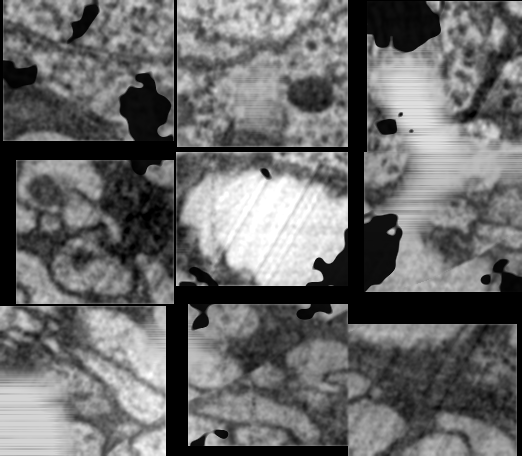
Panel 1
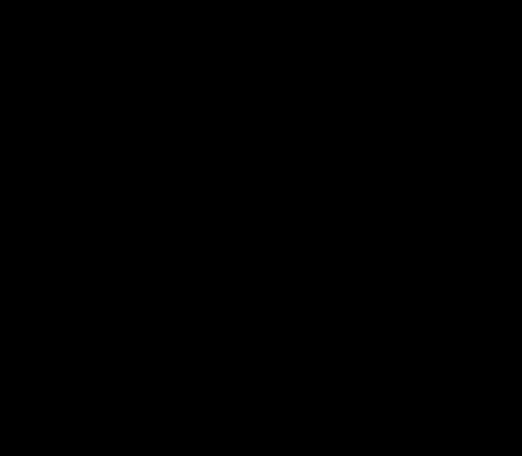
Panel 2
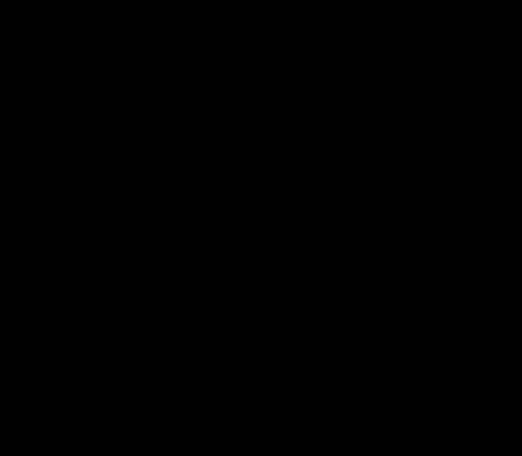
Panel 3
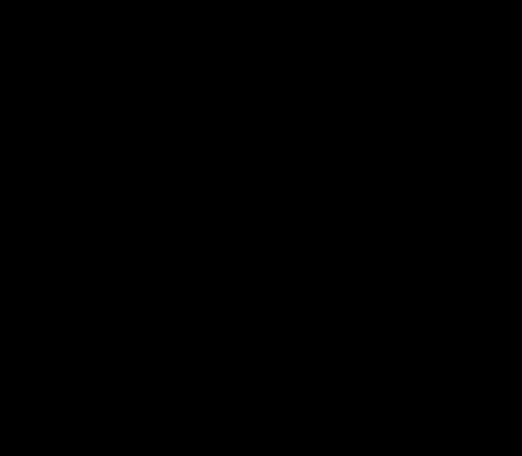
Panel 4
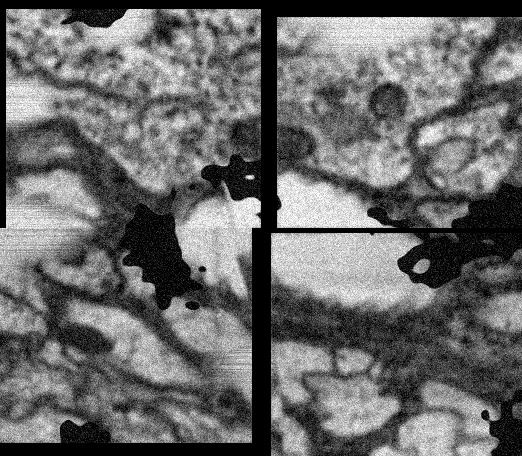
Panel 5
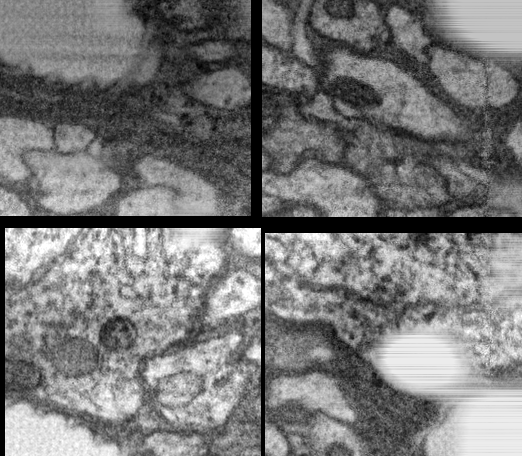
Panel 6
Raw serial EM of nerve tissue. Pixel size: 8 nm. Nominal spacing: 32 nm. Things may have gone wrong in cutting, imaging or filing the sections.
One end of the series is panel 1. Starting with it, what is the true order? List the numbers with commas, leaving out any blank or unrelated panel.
1, 5, 6

